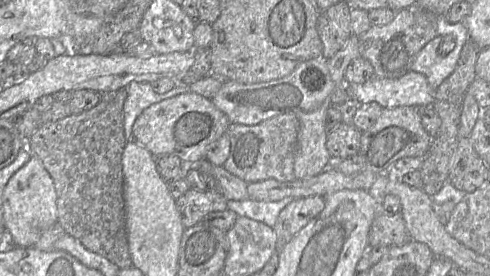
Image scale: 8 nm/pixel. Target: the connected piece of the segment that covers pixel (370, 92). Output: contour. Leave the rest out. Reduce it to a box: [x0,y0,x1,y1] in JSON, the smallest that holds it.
[345,71,435,109]

